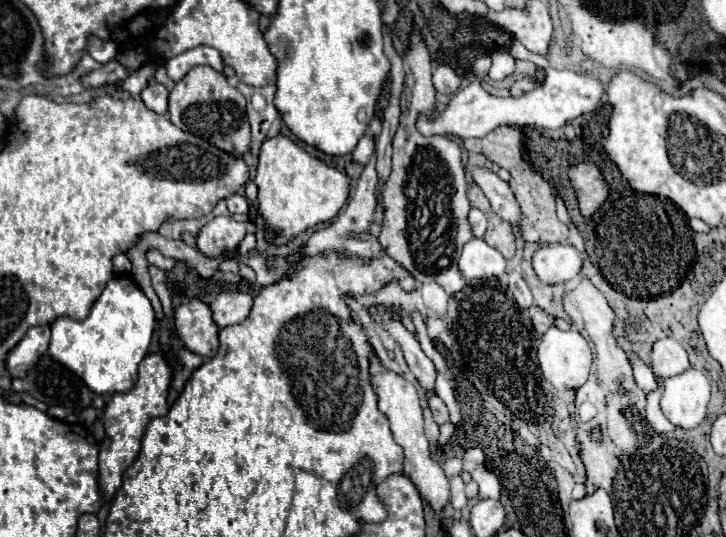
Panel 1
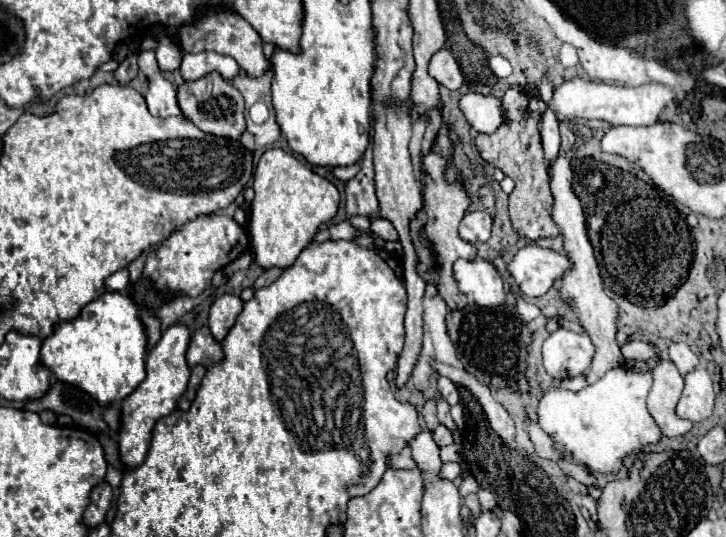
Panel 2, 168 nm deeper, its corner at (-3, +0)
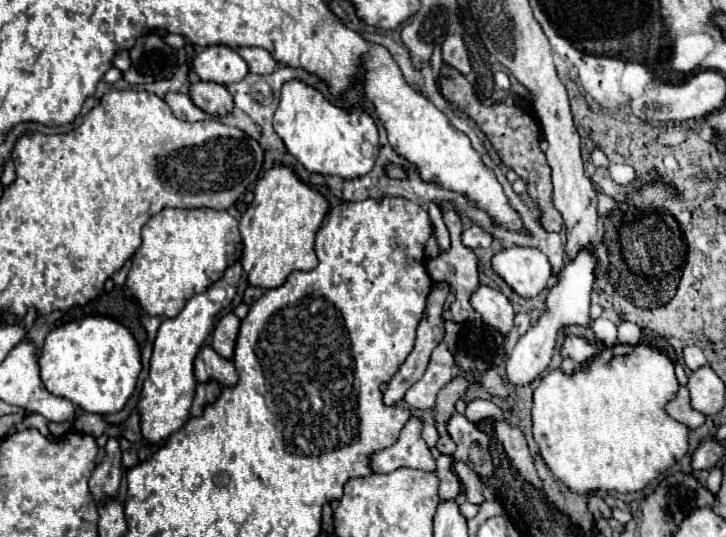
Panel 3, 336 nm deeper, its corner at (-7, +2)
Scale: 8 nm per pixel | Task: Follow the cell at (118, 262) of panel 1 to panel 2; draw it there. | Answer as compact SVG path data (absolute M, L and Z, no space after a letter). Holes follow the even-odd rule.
M122 268L122 270L114 272L114 274L106 280L106 288L108 288L108 290L118 290L118 292L122 292L122 290L128 286L128 280L130 280L128 268Z

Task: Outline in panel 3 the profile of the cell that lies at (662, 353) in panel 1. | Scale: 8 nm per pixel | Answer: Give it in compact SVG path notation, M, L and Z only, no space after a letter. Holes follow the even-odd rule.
M686 346L682 356L684 356L684 362L686 362L686 366L690 370L698 370L698 368L702 368L706 364L706 358L704 358L704 354L702 354L702 350L698 346Z

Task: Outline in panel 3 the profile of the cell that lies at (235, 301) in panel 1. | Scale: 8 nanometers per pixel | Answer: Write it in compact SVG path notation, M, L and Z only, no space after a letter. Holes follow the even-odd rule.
M226 314L214 330L212 336L212 348L222 356L232 360L234 356L234 346L236 346L236 338L238 338L238 328L240 328L240 320L236 318L236 314Z

